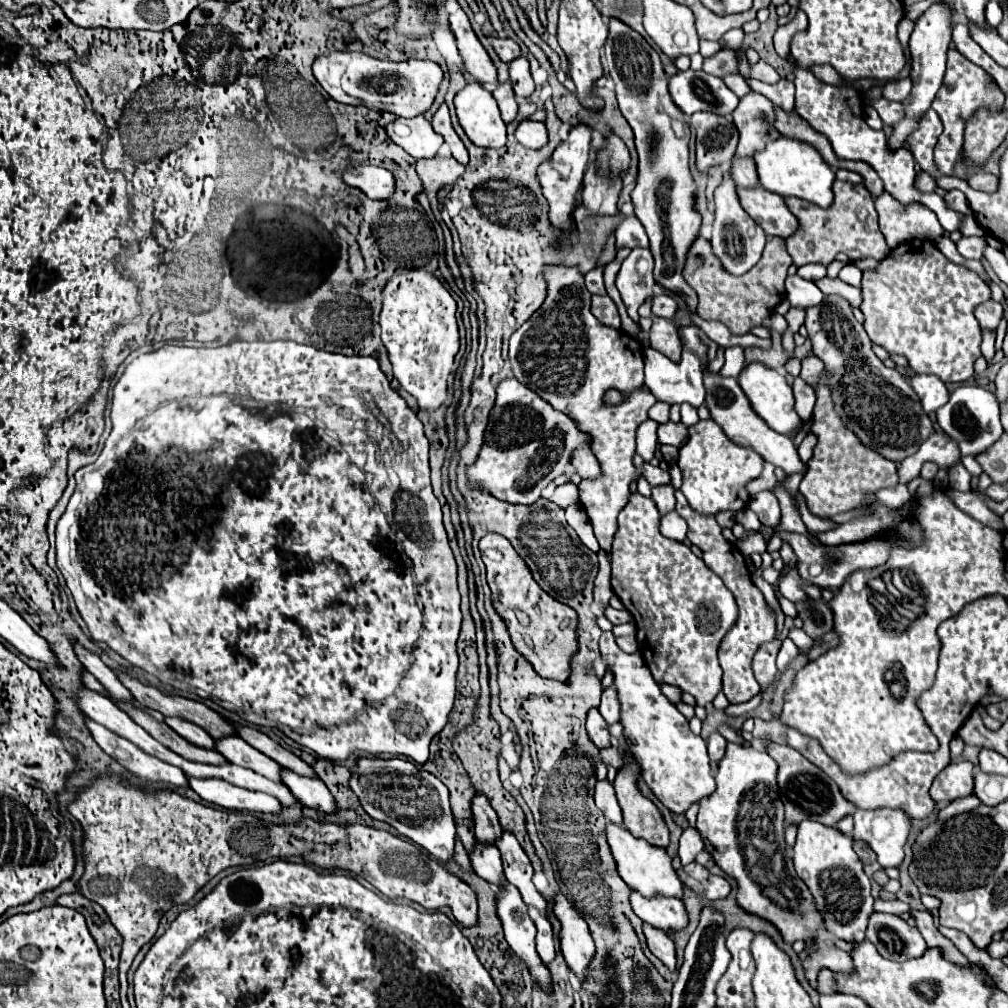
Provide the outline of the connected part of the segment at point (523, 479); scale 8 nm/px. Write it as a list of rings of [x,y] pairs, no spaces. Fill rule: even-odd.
[[[505,379],[497,387],[497,401],[485,431],[485,445],[475,465],[469,467],[467,477],[471,483],[491,491],[491,495],[497,495],[497,499],[531,505],[541,497],[541,491],[567,469],[573,451],[583,445],[591,445],[591,439],[579,429],[575,419],[549,407],[545,399],[517,379]]]

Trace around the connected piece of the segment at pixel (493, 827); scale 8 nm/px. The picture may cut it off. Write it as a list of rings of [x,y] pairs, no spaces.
[[[475,795],[473,799],[473,819],[477,841],[483,841],[485,845],[495,845],[495,841],[501,839],[503,829],[497,821],[497,813],[483,795]]]

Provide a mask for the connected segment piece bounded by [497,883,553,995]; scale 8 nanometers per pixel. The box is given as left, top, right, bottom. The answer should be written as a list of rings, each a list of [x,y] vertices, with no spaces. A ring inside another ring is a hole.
[[[507,883],[503,889],[497,889],[497,915],[503,923],[505,939],[515,955],[527,965],[535,983],[547,995],[553,993],[551,971],[537,955],[537,927],[527,913],[527,905],[523,903],[517,887]]]

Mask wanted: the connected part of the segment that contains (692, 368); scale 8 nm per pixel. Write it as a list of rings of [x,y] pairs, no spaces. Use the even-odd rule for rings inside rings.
[[[695,323],[689,325],[677,325],[679,331],[679,339],[683,345],[683,353],[681,353],[681,361],[673,363],[669,357],[665,357],[659,351],[643,351],[643,359],[645,359],[645,383],[651,389],[651,393],[659,399],[659,401],[667,401],[669,405],[673,403],[691,403],[693,407],[699,407],[705,399],[705,387],[703,387],[703,363],[711,363],[717,357],[719,345],[715,341],[711,341],[703,329]]]

